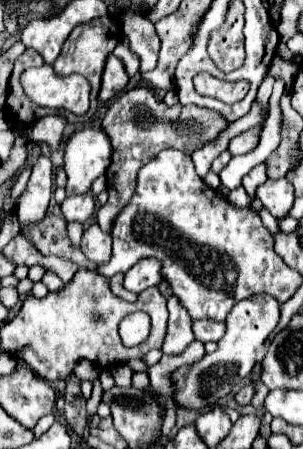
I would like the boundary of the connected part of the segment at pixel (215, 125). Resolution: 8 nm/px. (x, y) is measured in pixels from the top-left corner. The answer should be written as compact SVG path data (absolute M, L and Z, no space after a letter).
M145 87L125 91L123 95L119 95L103 119L103 129L109 135L113 145L113 157L107 169L109 201L97 211L99 227L111 233L115 217L123 211L123 207L131 199L131 193L135 191L137 171L147 161L151 161L151 157L155 157L159 151L167 147L175 149L177 143L181 143L181 151L191 155L195 149L201 149L203 145L213 143L221 135L221 131L225 131L227 127L229 127L229 121L213 109L205 109L197 105L167 107L163 101L155 101L153 93Z

